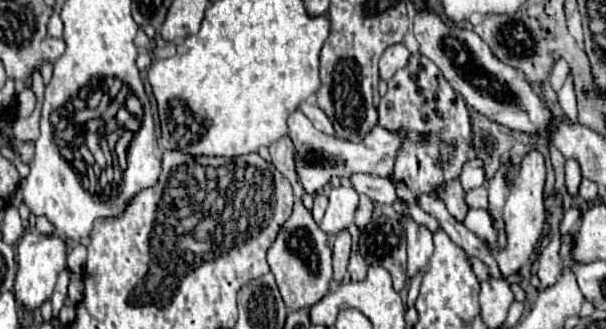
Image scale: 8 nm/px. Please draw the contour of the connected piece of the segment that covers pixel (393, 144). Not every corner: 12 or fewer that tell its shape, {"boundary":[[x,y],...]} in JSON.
{"boundary":[[302,110],[288,136],[308,194],[332,176],[390,176],[400,134],[380,126],[360,144],[326,136]]}

